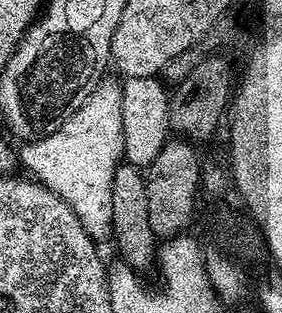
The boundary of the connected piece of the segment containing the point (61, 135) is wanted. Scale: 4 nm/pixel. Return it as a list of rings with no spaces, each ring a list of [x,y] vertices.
[[[102,80],[87,100],[55,132],[30,141],[19,150],[19,162],[36,181],[60,196],[77,216],[94,243],[110,241],[112,222],[112,180],[123,158],[120,81]]]

